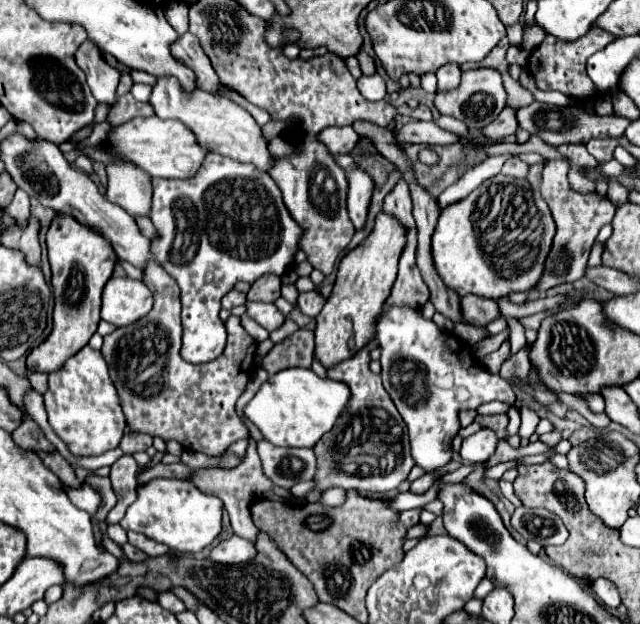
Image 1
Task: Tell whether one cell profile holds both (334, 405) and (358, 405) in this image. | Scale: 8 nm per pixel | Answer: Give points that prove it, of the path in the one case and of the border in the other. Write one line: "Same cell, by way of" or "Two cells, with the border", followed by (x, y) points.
Two cells, with the border (314, 448), (318, 441), (334, 428), (338, 417), (344, 412), (351, 395), (350, 388), (343, 381), (336, 381), (327, 376)

